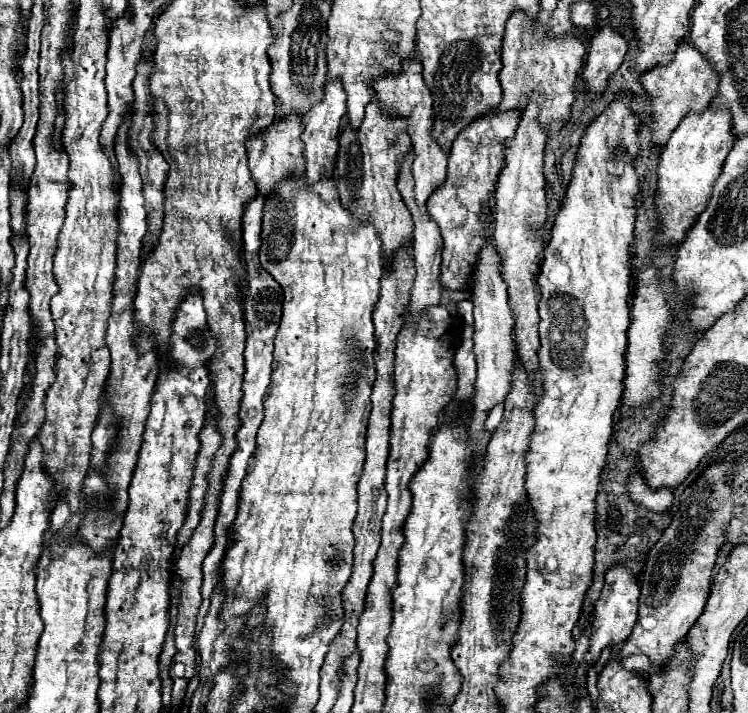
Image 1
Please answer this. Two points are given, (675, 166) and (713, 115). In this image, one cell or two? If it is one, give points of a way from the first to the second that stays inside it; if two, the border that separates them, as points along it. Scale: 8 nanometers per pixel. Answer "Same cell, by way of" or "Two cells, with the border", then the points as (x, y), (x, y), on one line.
Same cell, by way of (694, 151), (704, 122)

